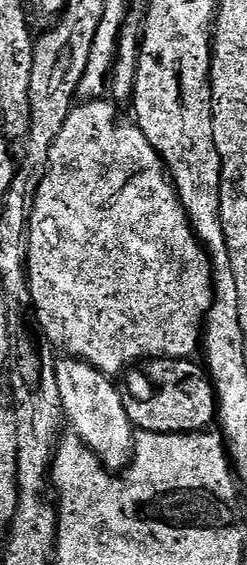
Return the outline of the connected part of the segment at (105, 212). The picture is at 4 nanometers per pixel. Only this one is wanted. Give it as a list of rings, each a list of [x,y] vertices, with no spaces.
[[[108,98],[80,102],[77,105],[76,109],[72,108],[68,112],[65,125],[52,143],[52,149],[48,151],[46,171],[41,178],[41,184],[37,186],[36,200],[30,205],[32,217],[26,223],[27,232],[30,234],[28,281],[32,291],[34,319],[39,331],[49,345],[57,349],[65,348],[69,357],[84,360],[109,378],[116,378],[116,375],[119,377],[125,370],[153,358],[182,360],[195,357],[202,344],[204,322],[208,318],[208,311],[212,309],[214,277],[209,253],[192,231],[188,212],[180,201],[164,159],[154,150],[154,146],[150,146],[140,125],[129,117],[128,121],[126,117],[120,116],[116,109],[119,107]]]

